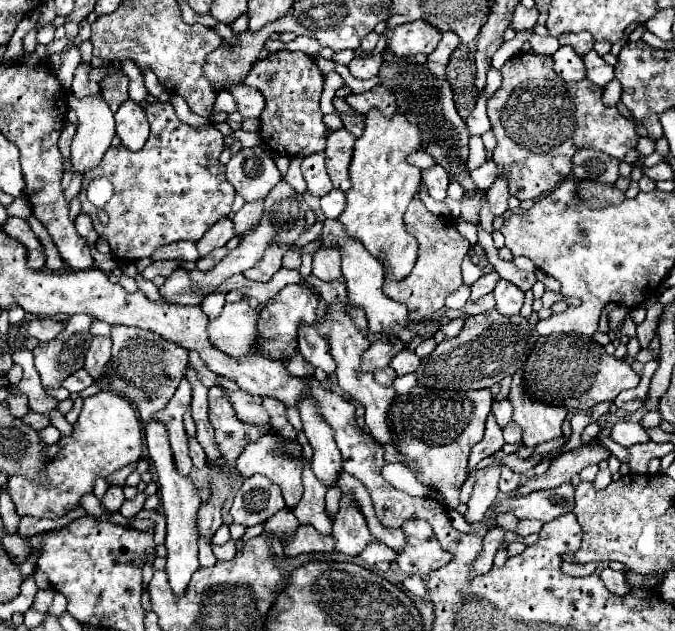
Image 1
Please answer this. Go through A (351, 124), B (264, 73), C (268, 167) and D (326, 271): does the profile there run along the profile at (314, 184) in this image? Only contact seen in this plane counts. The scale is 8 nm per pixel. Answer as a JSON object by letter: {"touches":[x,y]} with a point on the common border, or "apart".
{"A":"apart","B":{"touches":[312,153]},"C":"apart","D":"apart"}

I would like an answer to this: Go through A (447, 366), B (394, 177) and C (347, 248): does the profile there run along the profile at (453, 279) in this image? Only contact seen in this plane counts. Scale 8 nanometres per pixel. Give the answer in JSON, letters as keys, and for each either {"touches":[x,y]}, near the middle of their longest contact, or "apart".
{"A":"apart","B":{"touches":[417,246]},"C":{"touches":[400,303]}}

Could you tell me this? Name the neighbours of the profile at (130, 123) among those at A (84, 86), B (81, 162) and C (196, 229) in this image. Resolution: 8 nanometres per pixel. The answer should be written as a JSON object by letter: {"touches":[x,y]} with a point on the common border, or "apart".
{"A":"apart","B":{"touches":[114,123]},"C":{"touches":[148,134]}}

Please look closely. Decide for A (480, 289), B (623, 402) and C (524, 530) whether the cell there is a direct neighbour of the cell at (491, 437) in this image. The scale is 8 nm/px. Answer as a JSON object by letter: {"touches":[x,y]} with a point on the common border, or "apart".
{"A":"apart","B":"apart","C":"apart"}

